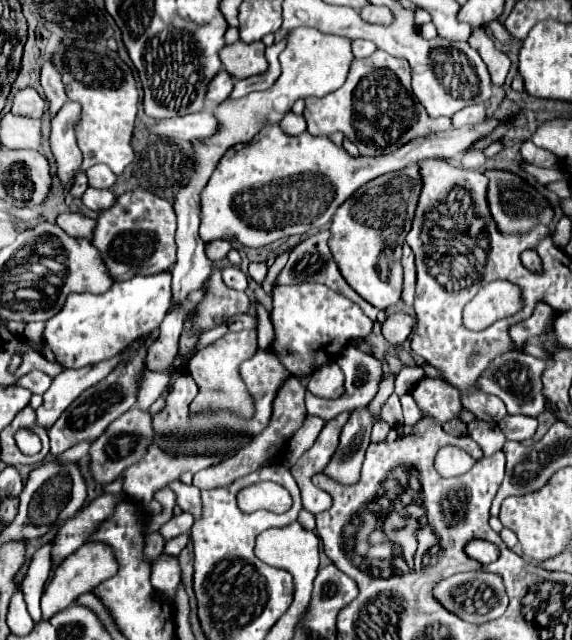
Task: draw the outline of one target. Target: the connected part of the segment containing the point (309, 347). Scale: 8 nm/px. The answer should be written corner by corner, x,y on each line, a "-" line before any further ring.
301,283
277,287
273,291
273,327
273,351
295,377
301,377
311,375
333,357
337,359
351,339
367,337
373,321
353,301
335,293
333,289
321,283

